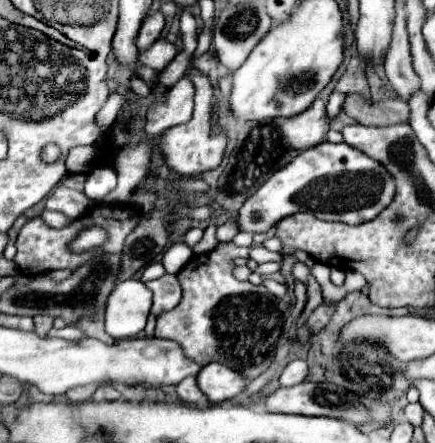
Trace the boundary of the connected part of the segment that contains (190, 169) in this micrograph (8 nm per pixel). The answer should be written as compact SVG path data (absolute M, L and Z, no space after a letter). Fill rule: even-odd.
M192 67L192 83L196 89L194 115L187 123L166 129L162 135L162 141L160 141L160 149L164 153L166 167L170 167L172 171L186 175L186 177L198 177L204 171L216 169L222 163L224 149L226 149L226 137L220 133L218 133L218 137L212 135L214 87L212 87L210 79L200 69Z

